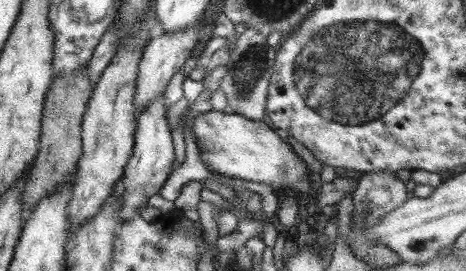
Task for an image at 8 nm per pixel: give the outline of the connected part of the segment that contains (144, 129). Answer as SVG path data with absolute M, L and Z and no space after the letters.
M158 96L158 98L154 98L142 112L136 115L136 130L134 132L134 144L131 150L131 155L129 156L126 164L123 166L123 173L121 185L121 191L118 193L118 205L116 205L116 218L118 218L118 227L116 227L116 231L120 229L120 226L124 224L124 222L128 221L129 218L136 216L142 211L145 206L146 200L150 198L150 196L154 196L154 194L158 194L158 190L162 188L164 182L166 182L166 178L170 176L170 172L172 172L174 162L174 153L172 153L172 139L170 136L170 128L168 128L166 113L164 110L164 98L162 96Z

